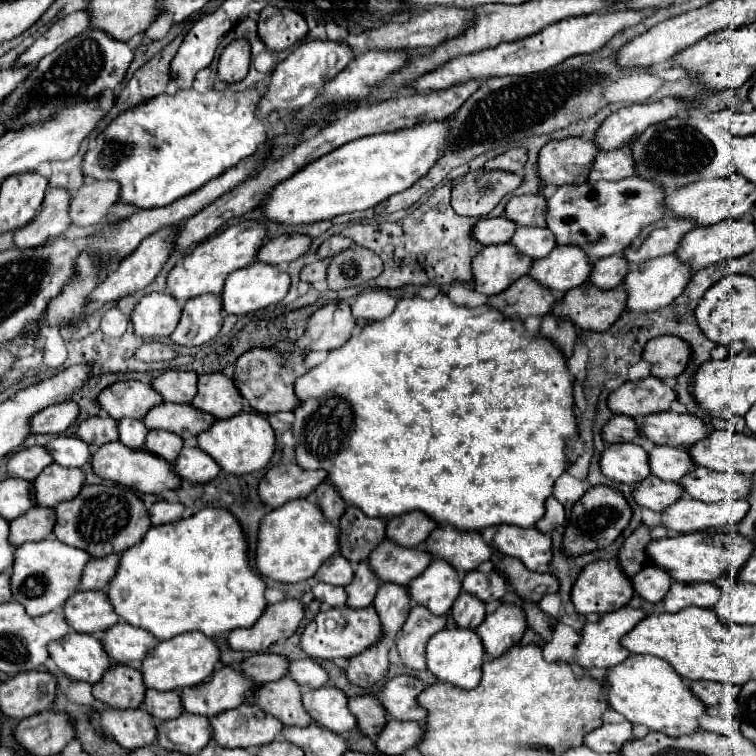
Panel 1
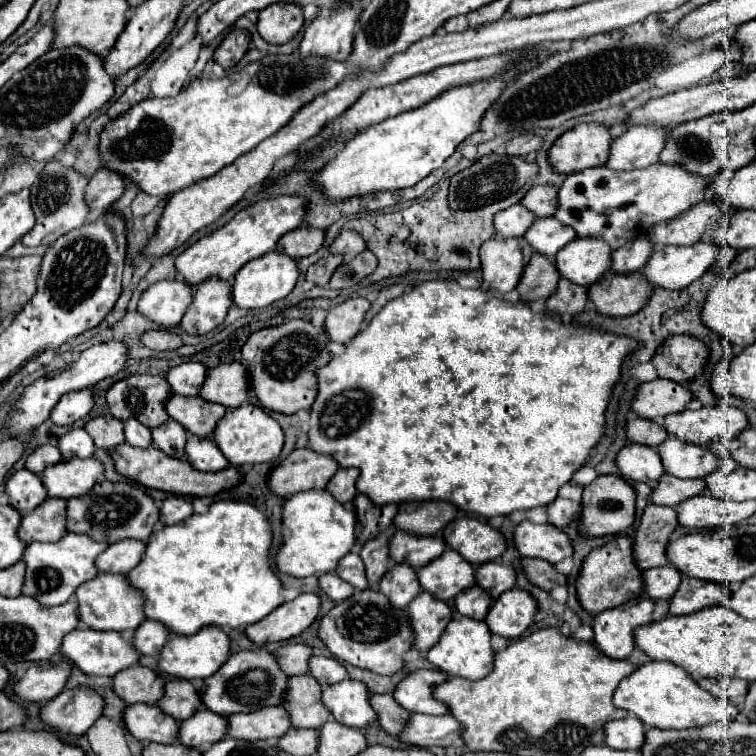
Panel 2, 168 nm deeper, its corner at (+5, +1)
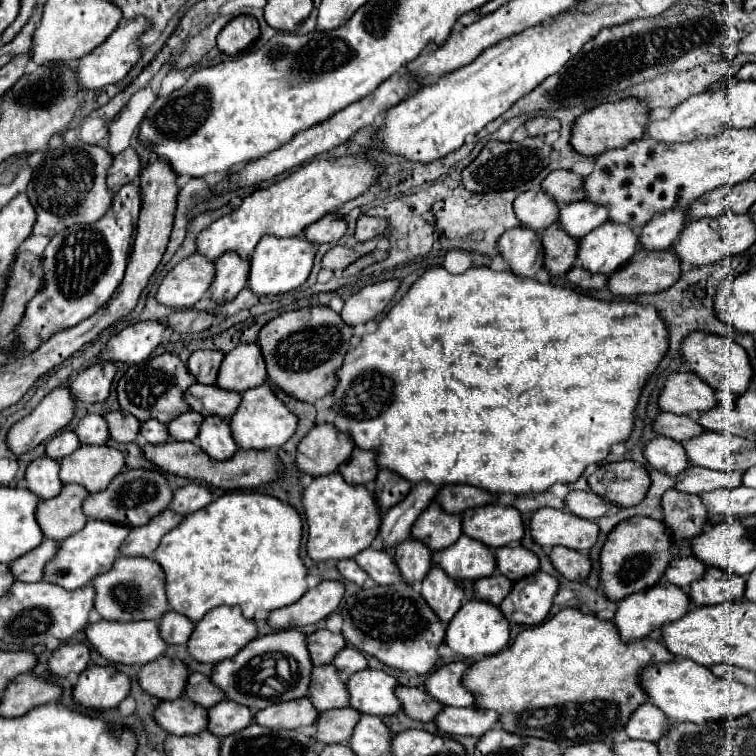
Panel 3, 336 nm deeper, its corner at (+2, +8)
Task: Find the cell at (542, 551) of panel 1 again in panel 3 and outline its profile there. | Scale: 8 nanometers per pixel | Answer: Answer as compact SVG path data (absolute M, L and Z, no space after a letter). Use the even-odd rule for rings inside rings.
M543 507L533 513L531 533L543 549L563 545L575 551L589 551L599 537L599 525L565 509Z

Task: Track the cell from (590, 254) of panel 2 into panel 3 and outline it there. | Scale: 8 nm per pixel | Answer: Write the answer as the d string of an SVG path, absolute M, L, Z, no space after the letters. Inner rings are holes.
M607 221L581 239L577 257L587 271L611 275L633 257L637 247L639 235L635 229Z

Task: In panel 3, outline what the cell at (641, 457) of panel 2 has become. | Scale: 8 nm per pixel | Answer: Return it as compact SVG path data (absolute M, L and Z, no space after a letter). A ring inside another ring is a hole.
M657 437L647 443L645 457L651 467L663 471L665 475L677 477L681 475L691 463L687 463L687 453L679 441L669 437Z

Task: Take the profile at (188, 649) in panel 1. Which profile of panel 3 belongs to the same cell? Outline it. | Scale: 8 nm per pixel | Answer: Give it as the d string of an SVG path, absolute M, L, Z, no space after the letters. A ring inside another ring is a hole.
M215 607L195 625L195 631L187 643L187 649L201 663L221 663L223 659L237 655L255 637L257 637L255 621L245 619L239 607Z

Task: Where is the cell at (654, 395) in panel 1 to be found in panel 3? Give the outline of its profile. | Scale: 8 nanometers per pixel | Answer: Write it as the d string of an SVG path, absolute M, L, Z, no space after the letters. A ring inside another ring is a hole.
M673 373L659 397L659 409L679 415L703 413L716 406L715 391L695 373Z

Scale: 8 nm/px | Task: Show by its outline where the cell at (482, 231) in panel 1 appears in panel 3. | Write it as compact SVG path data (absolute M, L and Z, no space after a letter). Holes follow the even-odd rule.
M543 189L525 191L515 199L515 215L525 227L545 229L559 219L559 205Z

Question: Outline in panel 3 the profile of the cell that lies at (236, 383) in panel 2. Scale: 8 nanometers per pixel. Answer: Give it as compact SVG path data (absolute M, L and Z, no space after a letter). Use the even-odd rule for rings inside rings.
M257 343L237 345L229 351L221 363L217 385L229 391L245 393L251 387L257 387L267 381L267 369Z

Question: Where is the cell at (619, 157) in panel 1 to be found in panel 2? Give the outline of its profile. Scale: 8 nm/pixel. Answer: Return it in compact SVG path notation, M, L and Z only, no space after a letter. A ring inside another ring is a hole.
M632 126L622 136L612 140L610 158L606 162L612 170L634 170L652 166L664 148L666 128Z

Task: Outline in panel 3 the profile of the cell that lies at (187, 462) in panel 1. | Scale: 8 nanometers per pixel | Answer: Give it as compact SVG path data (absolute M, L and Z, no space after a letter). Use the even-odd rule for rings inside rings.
M207 417L203 421L197 443L207 455L211 455L217 461L231 459L233 453L239 449L235 447L235 439L231 439L229 421L219 417Z

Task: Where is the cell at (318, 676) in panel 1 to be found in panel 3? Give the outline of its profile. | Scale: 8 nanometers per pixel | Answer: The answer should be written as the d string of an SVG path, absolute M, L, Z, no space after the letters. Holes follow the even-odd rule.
M345 647L343 651L339 651L339 655L333 659L333 665L345 673L347 677L351 677L357 671L367 669L367 659L363 655L363 651L355 649L355 647Z

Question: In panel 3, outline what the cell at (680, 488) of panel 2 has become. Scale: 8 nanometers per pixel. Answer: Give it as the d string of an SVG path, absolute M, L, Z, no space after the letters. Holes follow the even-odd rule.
M691 465L675 485L679 491L687 489L705 489L705 491L715 491L715 489L735 489L741 485L743 471L711 471L705 467L695 467Z

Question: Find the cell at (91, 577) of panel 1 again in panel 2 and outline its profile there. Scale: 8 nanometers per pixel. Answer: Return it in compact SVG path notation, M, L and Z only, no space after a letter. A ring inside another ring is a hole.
M122 540L116 544L110 544L98 558L96 568L98 572L110 572L112 574L126 574L132 570L144 554L144 542L138 540Z

